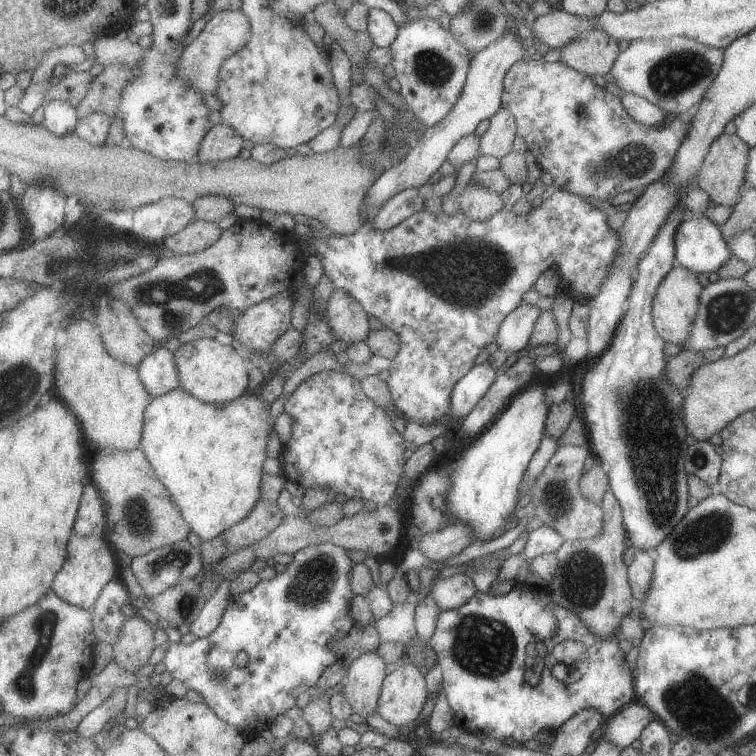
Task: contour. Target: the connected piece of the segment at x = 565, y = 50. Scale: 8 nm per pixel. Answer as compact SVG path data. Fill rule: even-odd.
M589 30L561 46L560 61L589 77L603 77L610 72L619 54L617 43L618 40L601 30Z

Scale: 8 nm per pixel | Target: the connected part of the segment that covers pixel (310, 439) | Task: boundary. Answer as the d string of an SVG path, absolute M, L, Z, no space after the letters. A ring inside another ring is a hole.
M321 371L307 377L285 402L285 411L293 422L290 439L279 454L283 474L307 490L321 486L333 496L343 494L348 500L369 500L377 507L389 504L405 476L408 460L405 460L406 438L395 430L385 409L367 396L362 379L349 373Z

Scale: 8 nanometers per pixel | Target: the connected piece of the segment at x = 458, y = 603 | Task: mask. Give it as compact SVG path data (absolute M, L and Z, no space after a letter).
M454 574L449 578L437 578L430 588L430 594L437 598L442 611L465 606L479 592L477 584L469 574Z

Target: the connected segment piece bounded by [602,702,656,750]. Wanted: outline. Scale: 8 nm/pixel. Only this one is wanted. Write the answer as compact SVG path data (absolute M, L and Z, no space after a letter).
M641 702L629 703L619 709L615 716L605 720L602 738L621 750L639 738L641 730L655 719L655 714L645 704Z

